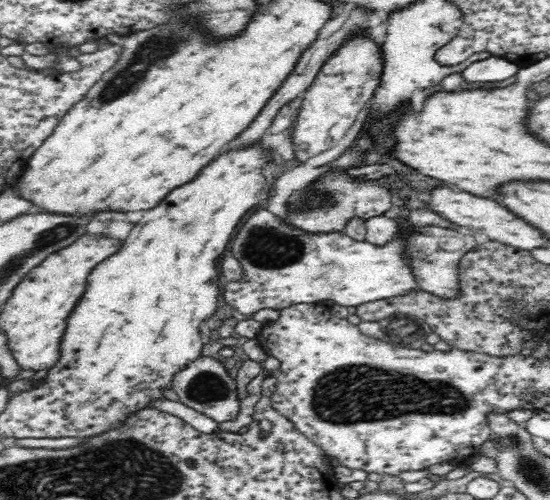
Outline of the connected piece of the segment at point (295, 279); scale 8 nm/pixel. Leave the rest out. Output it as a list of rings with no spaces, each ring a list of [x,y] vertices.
[[[256,210],[250,216],[244,216],[238,228],[240,230],[236,230],[230,240],[230,254],[240,263],[242,274],[238,280],[228,280],[223,296],[232,310],[237,310],[244,316],[252,316],[262,308],[281,311],[293,304],[326,304],[326,300],[340,306],[357,307],[374,300],[400,296],[412,288],[417,288],[412,270],[402,255],[399,235],[384,246],[376,246],[366,240],[354,240],[342,232],[306,232],[290,226],[287,219],[278,218],[268,210]]]

